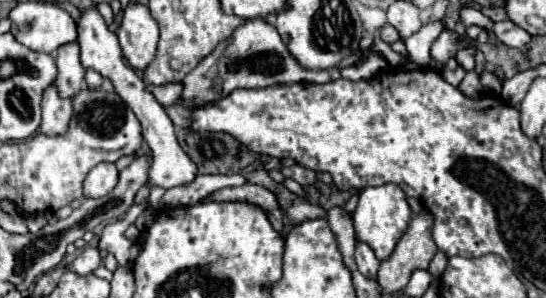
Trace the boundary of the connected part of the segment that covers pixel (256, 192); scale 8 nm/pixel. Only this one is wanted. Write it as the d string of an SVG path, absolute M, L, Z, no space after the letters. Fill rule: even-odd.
M244 184L244 186L238 186L238 188L222 188L218 192L212 192L206 200L246 200L246 202L252 202L252 204L258 204L270 218L272 226L276 232L282 232L284 228L284 220L286 216L282 216L282 208L278 204L278 198L268 190L268 188L262 188L258 184Z

